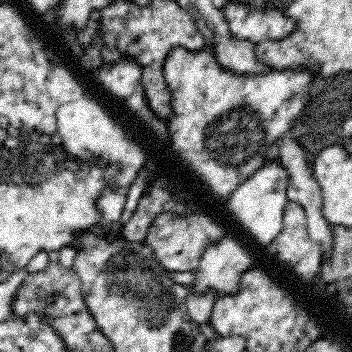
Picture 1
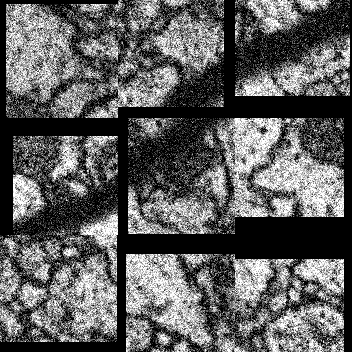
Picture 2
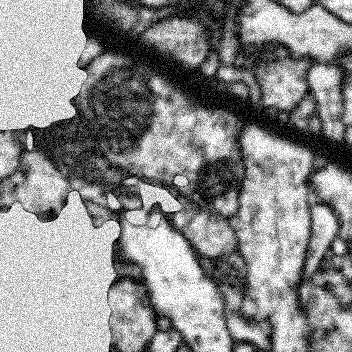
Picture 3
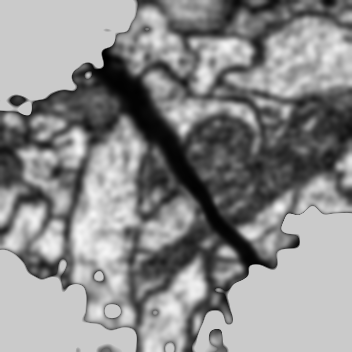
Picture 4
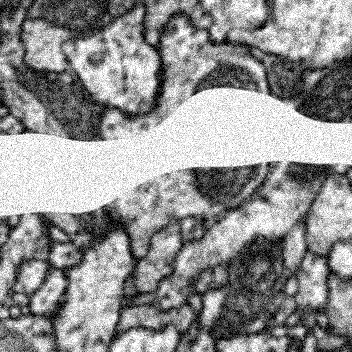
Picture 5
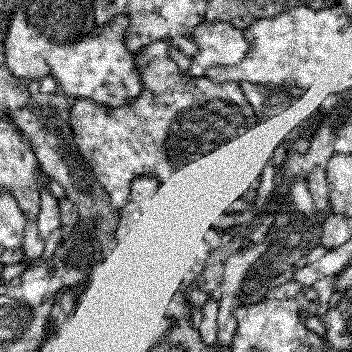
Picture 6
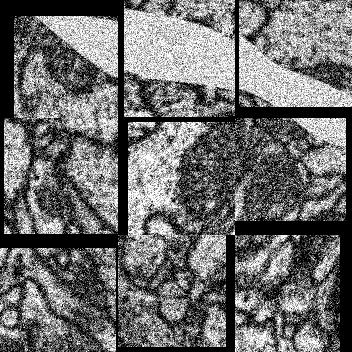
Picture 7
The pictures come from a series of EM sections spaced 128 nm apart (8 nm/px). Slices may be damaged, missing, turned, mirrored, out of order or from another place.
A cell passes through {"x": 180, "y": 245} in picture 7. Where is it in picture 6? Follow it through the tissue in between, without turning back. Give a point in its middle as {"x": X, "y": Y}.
{"x": 218, "y": 240}

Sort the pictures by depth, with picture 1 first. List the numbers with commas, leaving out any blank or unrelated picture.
1, 2, 3, 4, 5, 6, 7

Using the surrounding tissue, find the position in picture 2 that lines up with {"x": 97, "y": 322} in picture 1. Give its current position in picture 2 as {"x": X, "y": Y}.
{"x": 255, "y": 348}

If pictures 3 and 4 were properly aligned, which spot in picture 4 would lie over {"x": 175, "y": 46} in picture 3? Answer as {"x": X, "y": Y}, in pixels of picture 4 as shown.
{"x": 134, "y": 32}

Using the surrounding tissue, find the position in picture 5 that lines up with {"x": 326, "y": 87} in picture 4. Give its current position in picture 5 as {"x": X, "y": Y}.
{"x": 338, "y": 53}

